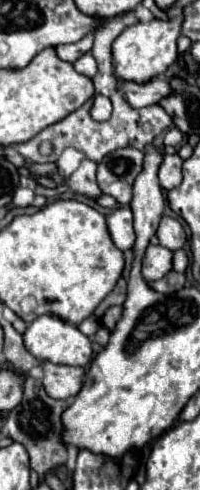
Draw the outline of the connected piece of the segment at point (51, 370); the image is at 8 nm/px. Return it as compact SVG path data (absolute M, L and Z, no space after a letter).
M50 361L42 363L44 389L54 399L72 399L82 389L84 369L70 365L56 365Z

